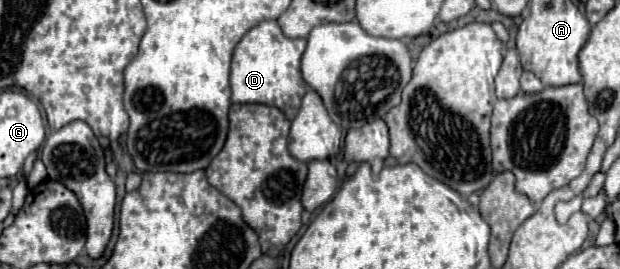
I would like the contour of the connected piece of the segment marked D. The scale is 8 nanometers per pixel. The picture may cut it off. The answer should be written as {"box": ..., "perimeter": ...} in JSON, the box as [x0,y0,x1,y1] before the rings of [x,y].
{"box":[232,20,308,120],"perimeter":[[[264,20],[244,34],[232,56],[232,102],[236,104],[268,104],[282,108],[292,120],[308,90],[300,74],[300,58],[306,50],[306,38],[288,38],[282,34],[276,20]]]}

